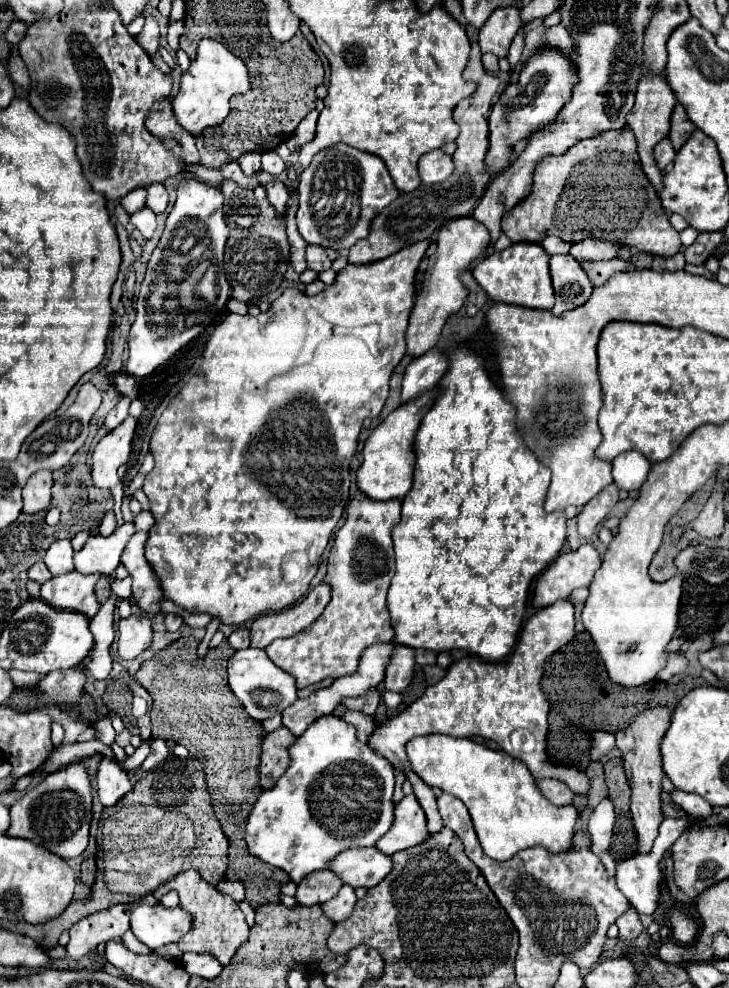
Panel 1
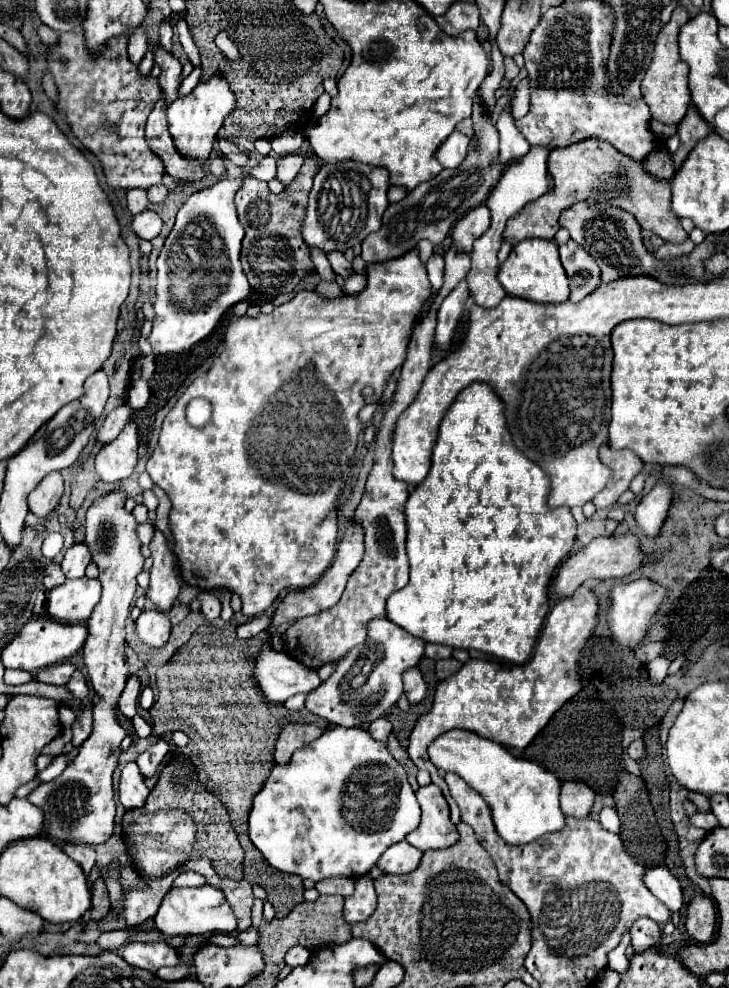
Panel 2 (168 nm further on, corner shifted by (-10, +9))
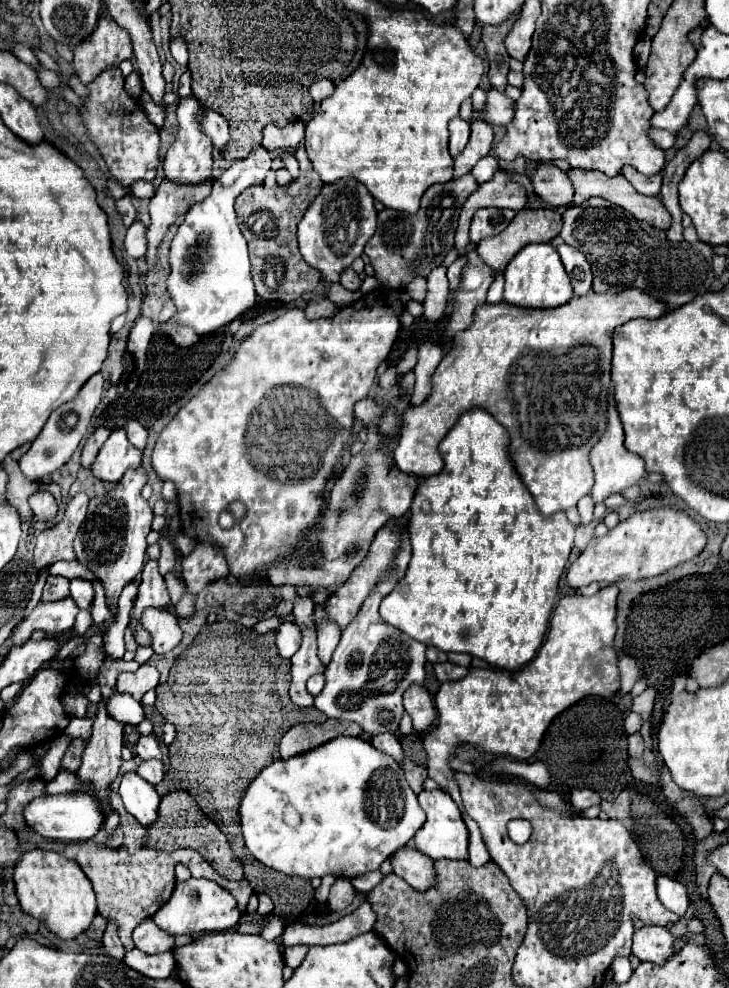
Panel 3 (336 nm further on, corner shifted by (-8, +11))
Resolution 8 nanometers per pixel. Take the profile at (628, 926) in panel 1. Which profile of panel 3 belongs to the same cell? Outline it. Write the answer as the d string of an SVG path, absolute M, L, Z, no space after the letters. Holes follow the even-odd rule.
M643 926L633 936L633 954L641 962L665 964L673 954L675 936L661 926Z

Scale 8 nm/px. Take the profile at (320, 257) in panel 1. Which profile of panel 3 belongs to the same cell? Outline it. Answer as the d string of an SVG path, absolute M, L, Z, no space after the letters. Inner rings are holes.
M347 268L347 270L341 274L341 286L343 286L345 290L351 290L351 292L359 290L361 280L359 280L359 276L355 274L355 270L353 270L353 268Z

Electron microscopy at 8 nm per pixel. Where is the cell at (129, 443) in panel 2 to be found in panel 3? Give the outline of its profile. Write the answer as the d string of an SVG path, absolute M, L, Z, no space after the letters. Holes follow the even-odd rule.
M115 430L101 446L91 470L95 478L103 482L119 482L127 468L137 466L141 460L141 450L137 450L129 440L125 430Z

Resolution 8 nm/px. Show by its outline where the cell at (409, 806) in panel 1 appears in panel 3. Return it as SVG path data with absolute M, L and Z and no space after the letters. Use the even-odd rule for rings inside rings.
M423 790L419 794L419 804L427 814L425 826L415 834L411 844L417 846L417 850L425 852L433 860L449 858L449 860L467 860L469 858L469 830L463 822L463 816L453 802L453 798L443 790Z

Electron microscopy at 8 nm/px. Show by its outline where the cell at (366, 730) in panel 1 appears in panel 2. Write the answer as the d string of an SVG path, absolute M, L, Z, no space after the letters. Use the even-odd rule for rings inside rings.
M379 718L377 722L369 724L369 734L375 740L379 740L379 742L385 742L387 736L389 736L389 732L391 732L391 722L387 718Z

